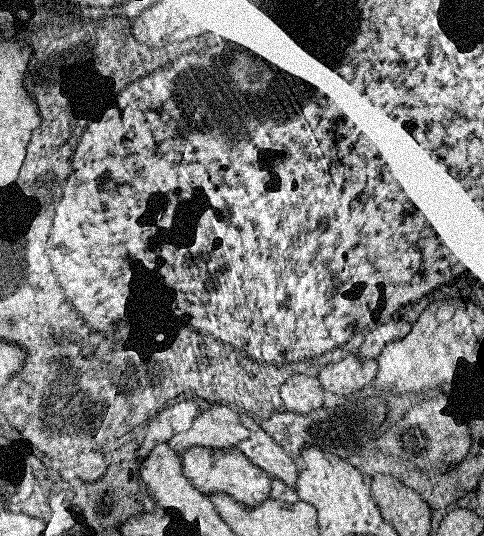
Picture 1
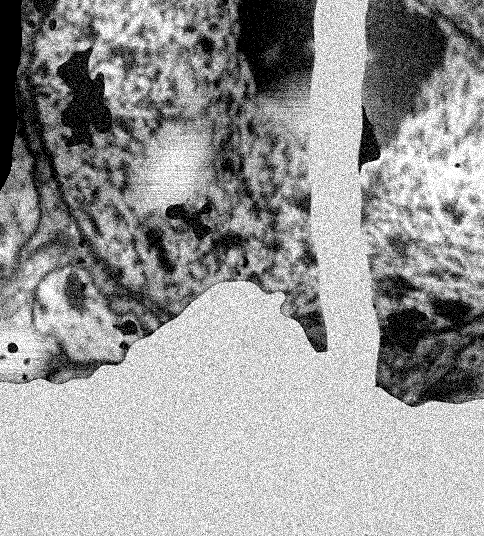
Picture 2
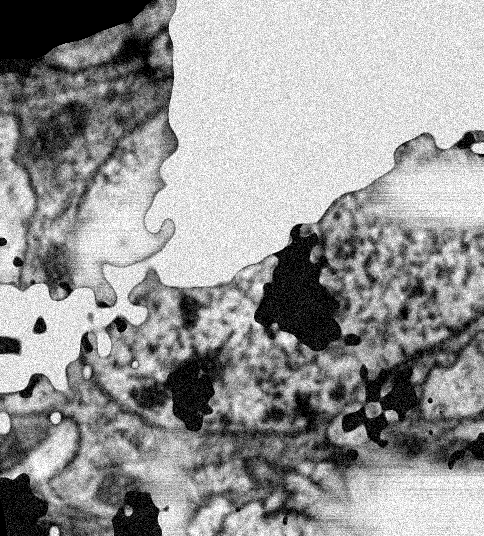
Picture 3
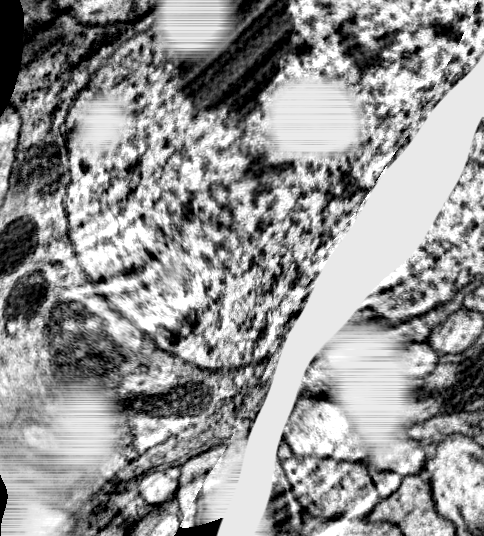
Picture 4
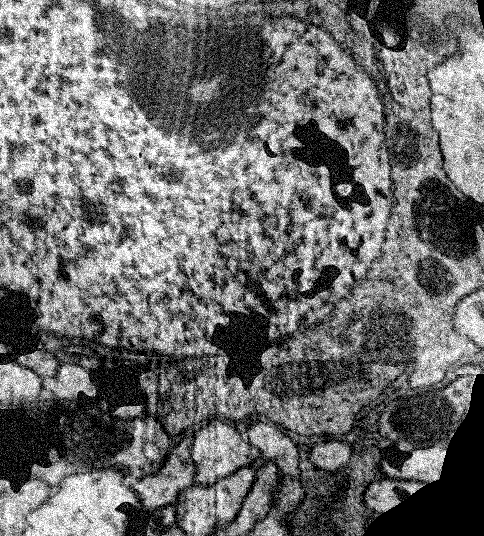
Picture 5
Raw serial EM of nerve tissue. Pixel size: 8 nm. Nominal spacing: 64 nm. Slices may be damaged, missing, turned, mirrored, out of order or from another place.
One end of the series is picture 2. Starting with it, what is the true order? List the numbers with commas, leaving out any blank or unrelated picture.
2, 3, 1, 5, 4

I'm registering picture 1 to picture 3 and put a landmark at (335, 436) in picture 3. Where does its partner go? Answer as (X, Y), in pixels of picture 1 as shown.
(285, 396)

